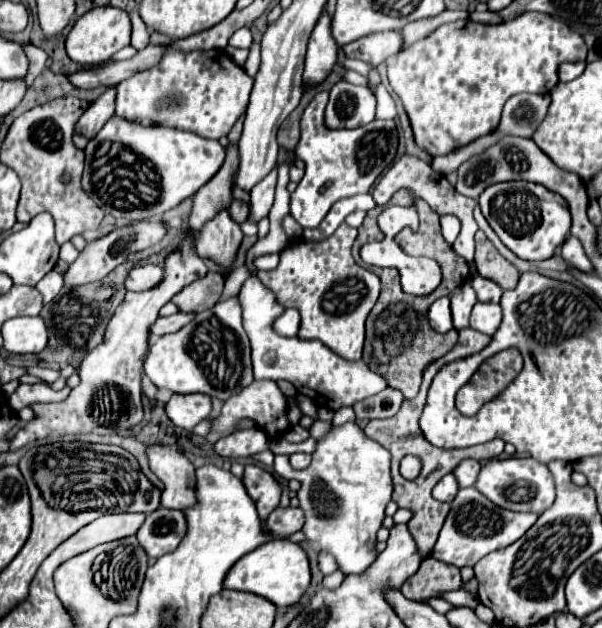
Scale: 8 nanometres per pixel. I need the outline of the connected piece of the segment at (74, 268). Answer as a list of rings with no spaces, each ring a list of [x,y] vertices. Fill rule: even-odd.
[[[141,221],[141,223],[127,223],[115,231],[111,231],[107,237],[101,237],[97,241],[91,241],[81,253],[79,257],[69,265],[69,269],[65,271],[63,279],[65,279],[65,287],[75,289],[87,283],[95,283],[107,277],[107,273],[111,273],[117,265],[121,265],[129,253],[153,247],[157,241],[161,241],[165,235],[165,225],[163,221]]]

